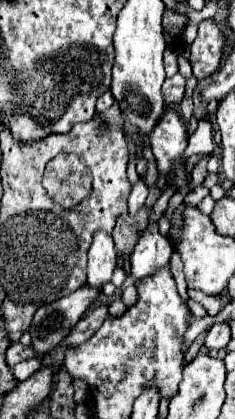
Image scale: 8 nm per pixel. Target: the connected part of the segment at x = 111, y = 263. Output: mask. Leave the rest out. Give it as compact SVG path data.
M95 233L91 249L89 249L89 265L87 265L87 283L91 287L103 287L111 281L115 271L117 253L113 247L113 239L107 233Z

